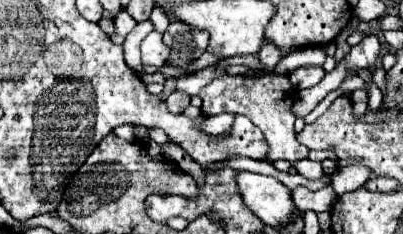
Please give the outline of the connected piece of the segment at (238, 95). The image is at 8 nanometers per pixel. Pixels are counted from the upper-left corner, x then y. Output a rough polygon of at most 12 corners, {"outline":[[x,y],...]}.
{"outline":[[285,74],[181,78],[205,114],[239,112],[261,128],[267,162],[297,162],[293,84]]}

